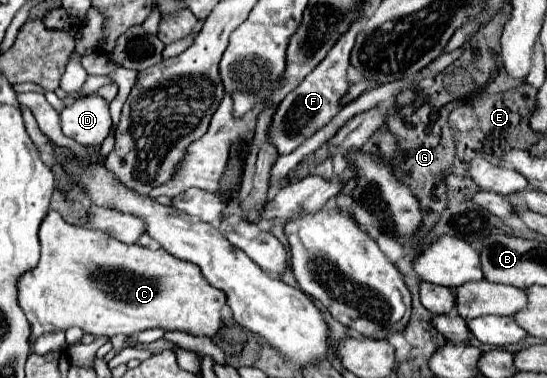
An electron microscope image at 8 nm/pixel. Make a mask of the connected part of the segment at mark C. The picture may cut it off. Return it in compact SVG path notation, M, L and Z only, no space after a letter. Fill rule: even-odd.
M49 210L39 228L41 242L41 260L35 270L27 270L19 276L17 292L19 306L25 312L31 324L31 348L37 338L47 332L65 330L71 326L79 326L83 332L93 334L95 338L107 336L113 338L117 334L137 336L143 330L161 328L165 332L177 330L187 332L191 336L209 336L213 338L223 328L221 308L227 302L227 296L213 288L199 272L199 266L179 260L165 252L163 248L145 248L139 244L121 244L109 238L105 232L89 230L85 226L67 224L59 212Z

